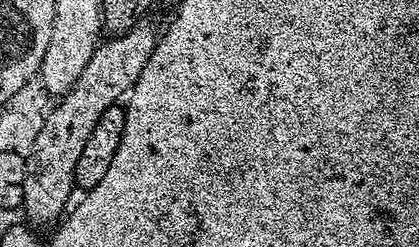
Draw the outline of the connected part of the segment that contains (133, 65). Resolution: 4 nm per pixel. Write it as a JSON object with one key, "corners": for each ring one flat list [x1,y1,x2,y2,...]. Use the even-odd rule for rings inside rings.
{"corners":[[142,20,126,34,110,37,108,39,110,42,108,40,102,41,98,45,97,51,91,56,91,60,87,60,87,68,83,68,83,76,79,76,79,80,58,101,61,103,58,106,56,103,50,109,47,120,43,124,43,129,40,130,31,152,25,159,26,171,25,183,23,184,25,204,23,214,30,218,28,221,34,227,42,228,41,226,49,225,49,227,52,227,62,221,63,215,70,205,69,197,72,196,73,190,75,191,73,169,79,161,79,155,83,153,83,144,87,144,92,130,95,129,95,123,99,121,99,116,103,116,103,112,107,112,107,108,118,105,133,89,133,85,139,80,139,76,143,76,143,70,147,68,147,60,151,60,151,52,155,52,159,37,158,31,153,31,147,22]]}

